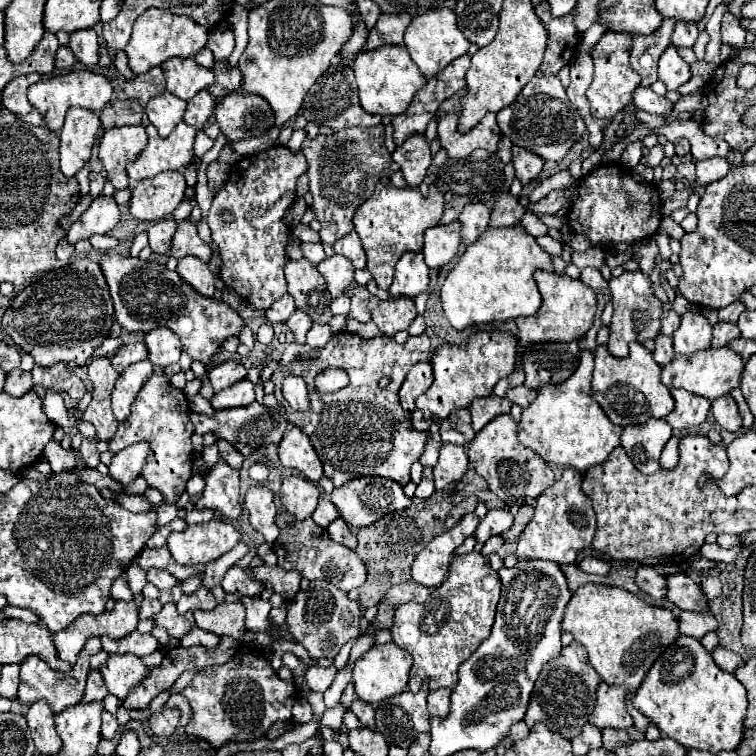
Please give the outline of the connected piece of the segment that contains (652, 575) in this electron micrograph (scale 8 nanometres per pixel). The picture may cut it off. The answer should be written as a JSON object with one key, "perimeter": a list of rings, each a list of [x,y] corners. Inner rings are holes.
{"perimeter":[[[643,566],[643,570],[637,572],[635,582],[641,592],[649,594],[653,600],[661,600],[665,596],[665,576],[657,574],[655,568]]]}

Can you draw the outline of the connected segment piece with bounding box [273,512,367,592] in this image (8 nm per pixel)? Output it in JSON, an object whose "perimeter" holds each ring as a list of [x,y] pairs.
{"perimeter":[[[283,512],[277,516],[277,526],[281,530],[279,538],[273,544],[273,552],[277,554],[277,566],[287,570],[297,570],[307,580],[329,580],[335,582],[341,590],[349,592],[351,588],[359,588],[365,582],[365,564],[355,554],[355,550],[349,550],[347,546],[341,546],[333,542],[325,528],[319,528],[313,518],[297,520],[293,514]]]}

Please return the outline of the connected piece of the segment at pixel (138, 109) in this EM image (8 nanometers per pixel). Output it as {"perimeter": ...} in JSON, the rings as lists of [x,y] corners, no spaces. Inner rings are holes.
{"perimeter":[[[113,100],[99,112],[103,130],[123,124],[141,124],[143,115],[143,108],[137,100]]]}

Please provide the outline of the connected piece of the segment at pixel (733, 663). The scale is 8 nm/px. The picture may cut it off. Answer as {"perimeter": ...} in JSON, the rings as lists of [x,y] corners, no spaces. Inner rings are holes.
{"perimeter":[[[717,646],[717,648],[711,652],[711,656],[713,656],[713,660],[717,662],[717,666],[723,668],[725,672],[733,672],[735,668],[739,668],[739,666],[743,664],[743,660],[741,660],[735,652],[731,652],[731,650],[723,648],[723,646]]]}

